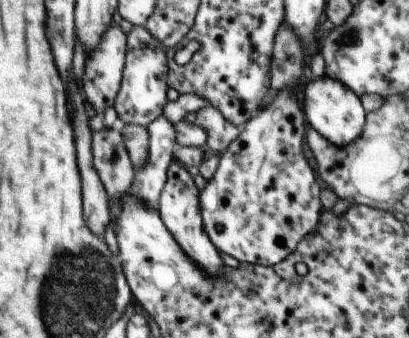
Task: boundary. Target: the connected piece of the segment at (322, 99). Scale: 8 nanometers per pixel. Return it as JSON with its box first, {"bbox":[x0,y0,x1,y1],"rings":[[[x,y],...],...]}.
{"bbox":[303,76,367,148],"rings":[[[327,76],[311,80],[303,90],[303,110],[307,112],[307,122],[311,122],[311,128],[317,134],[323,134],[323,138],[327,138],[333,146],[347,148],[347,144],[353,144],[359,136],[363,136],[363,116],[367,116],[367,110],[363,110],[361,98],[337,80]]]}

